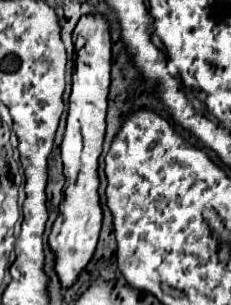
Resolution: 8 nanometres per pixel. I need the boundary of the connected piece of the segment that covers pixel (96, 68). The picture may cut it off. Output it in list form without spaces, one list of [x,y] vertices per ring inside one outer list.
[[[102,16],[80,18],[74,40],[84,38],[84,48],[76,50],[72,94],[68,100],[68,120],[62,140],[62,162],[64,162],[64,196],[60,202],[60,214],[50,232],[50,248],[56,252],[56,272],[62,286],[70,286],[82,268],[90,262],[102,224],[102,208],[98,196],[98,158],[102,154],[102,142],[106,132],[106,96],[110,86],[110,34],[108,24]]]

